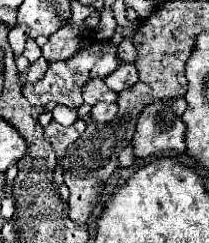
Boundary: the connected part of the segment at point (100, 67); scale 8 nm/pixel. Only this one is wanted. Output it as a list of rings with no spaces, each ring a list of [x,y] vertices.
[[[86,37],[82,39],[78,51],[66,59],[66,61],[54,61],[50,63],[46,75],[42,81],[38,81],[36,85],[26,83],[24,85],[24,95],[28,97],[28,101],[32,105],[48,105],[50,101],[58,103],[58,105],[66,105],[66,107],[80,107],[82,95],[80,89],[82,85],[92,79],[92,77],[100,77],[104,79],[106,75],[110,75],[116,67],[120,65],[120,57],[118,57],[118,45],[114,45],[112,41],[98,41],[94,37]]]

